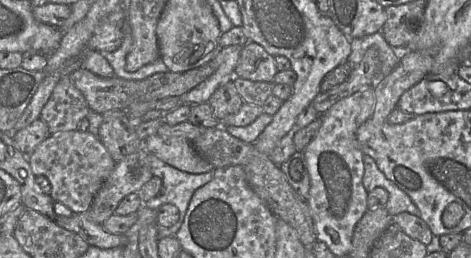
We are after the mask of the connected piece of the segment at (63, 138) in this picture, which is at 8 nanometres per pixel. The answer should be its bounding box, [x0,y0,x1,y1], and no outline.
[28,131,116,214]

